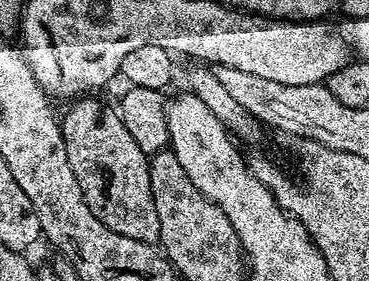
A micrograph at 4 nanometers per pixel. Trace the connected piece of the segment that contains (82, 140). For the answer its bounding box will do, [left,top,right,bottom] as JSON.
[61,100,161,245]

